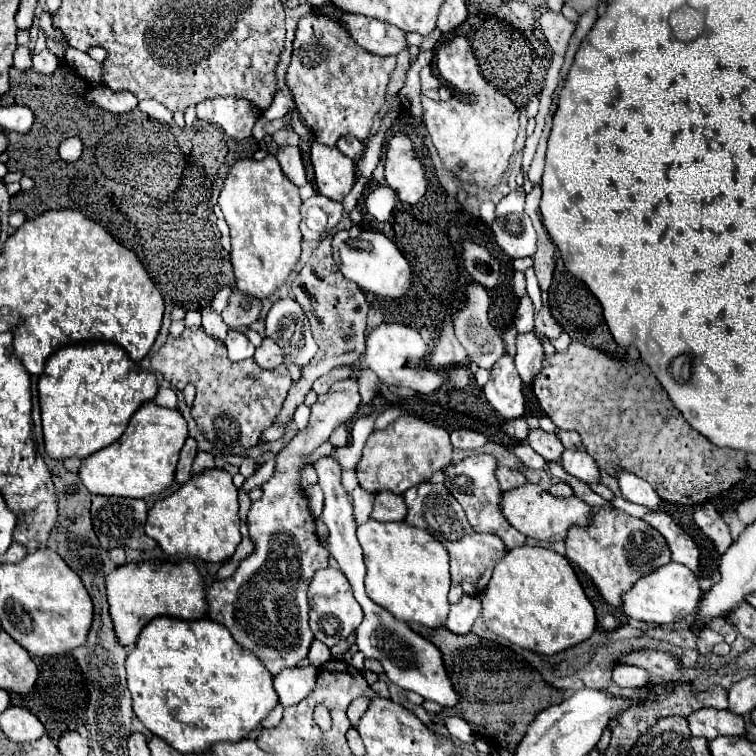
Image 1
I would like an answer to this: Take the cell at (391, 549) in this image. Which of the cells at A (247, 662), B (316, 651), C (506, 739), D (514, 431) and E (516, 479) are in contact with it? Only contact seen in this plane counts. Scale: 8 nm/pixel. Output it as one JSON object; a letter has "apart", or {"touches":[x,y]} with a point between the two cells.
{"A":"apart","B":"apart","C":{"touches":[426,626]},"D":"apart","E":"apart"}

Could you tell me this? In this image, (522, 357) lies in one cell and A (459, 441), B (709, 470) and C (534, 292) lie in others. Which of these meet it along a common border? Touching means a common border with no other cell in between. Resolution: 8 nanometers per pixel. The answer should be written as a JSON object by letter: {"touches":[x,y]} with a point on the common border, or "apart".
{"A":"apart","B":{"touches":[539,370]},"C":"apart"}

